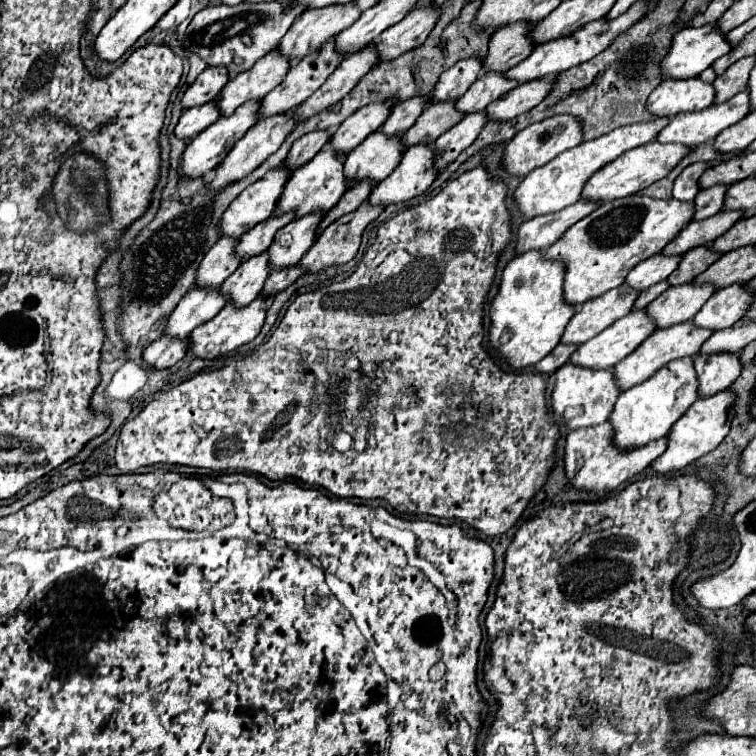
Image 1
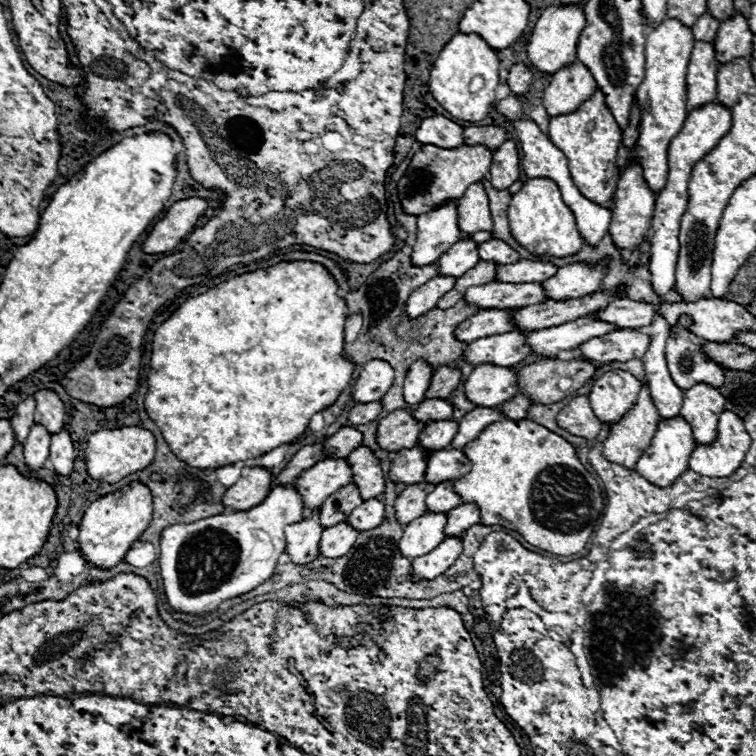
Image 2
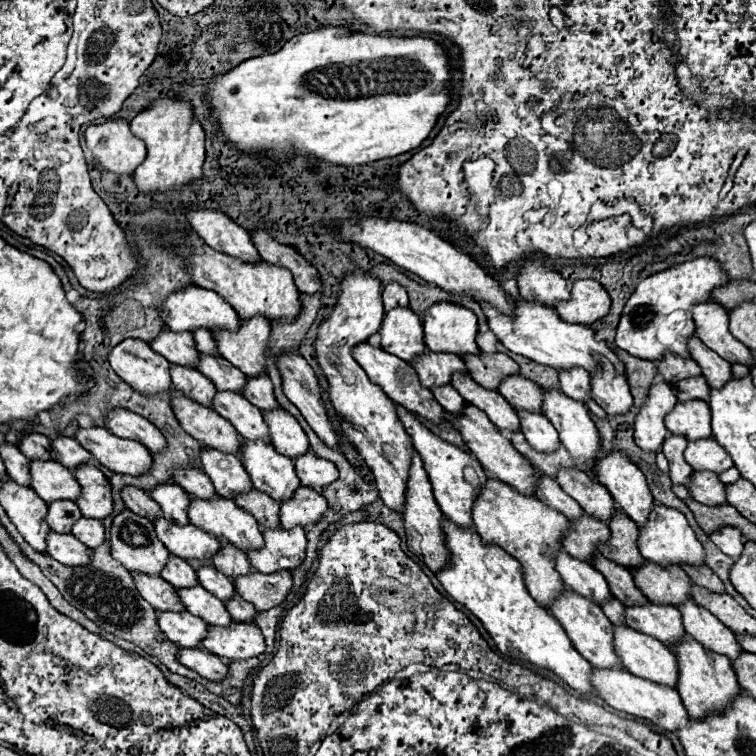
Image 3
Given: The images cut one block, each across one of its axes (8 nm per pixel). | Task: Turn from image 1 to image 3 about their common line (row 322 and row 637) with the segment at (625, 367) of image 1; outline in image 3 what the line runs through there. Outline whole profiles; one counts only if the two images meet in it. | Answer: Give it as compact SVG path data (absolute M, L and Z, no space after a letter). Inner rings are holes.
M688 634L682 636L678 642L668 644L668 648L678 658L678 684L676 690L680 692L680 698L692 718L704 718L710 712L722 710L728 706L742 688L738 686L736 674L730 666L730 660L726 656L720 656L708 648L704 648L698 640L690 638Z

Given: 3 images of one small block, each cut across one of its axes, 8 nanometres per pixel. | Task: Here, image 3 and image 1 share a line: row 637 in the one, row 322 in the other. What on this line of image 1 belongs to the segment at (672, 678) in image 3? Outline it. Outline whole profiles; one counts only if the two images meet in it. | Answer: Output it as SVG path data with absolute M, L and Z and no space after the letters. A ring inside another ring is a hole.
M646 310L630 312L592 340L578 346L568 362L582 368L612 368L634 352L652 332L654 326L646 318Z

